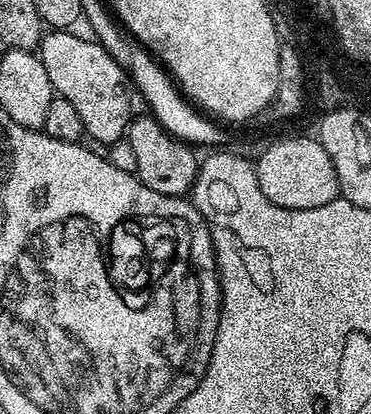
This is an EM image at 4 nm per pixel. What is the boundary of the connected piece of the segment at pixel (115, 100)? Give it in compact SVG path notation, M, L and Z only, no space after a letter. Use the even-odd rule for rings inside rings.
M56 29L43 36L40 56L44 71L48 71L48 79L52 79L55 94L68 99L68 103L76 107L86 128L86 137L99 141L103 147L109 147L114 142L123 140L130 127L130 108L135 101L130 79L120 63L116 63L116 59L112 59L112 55L104 51L100 42L74 32L78 31Z

